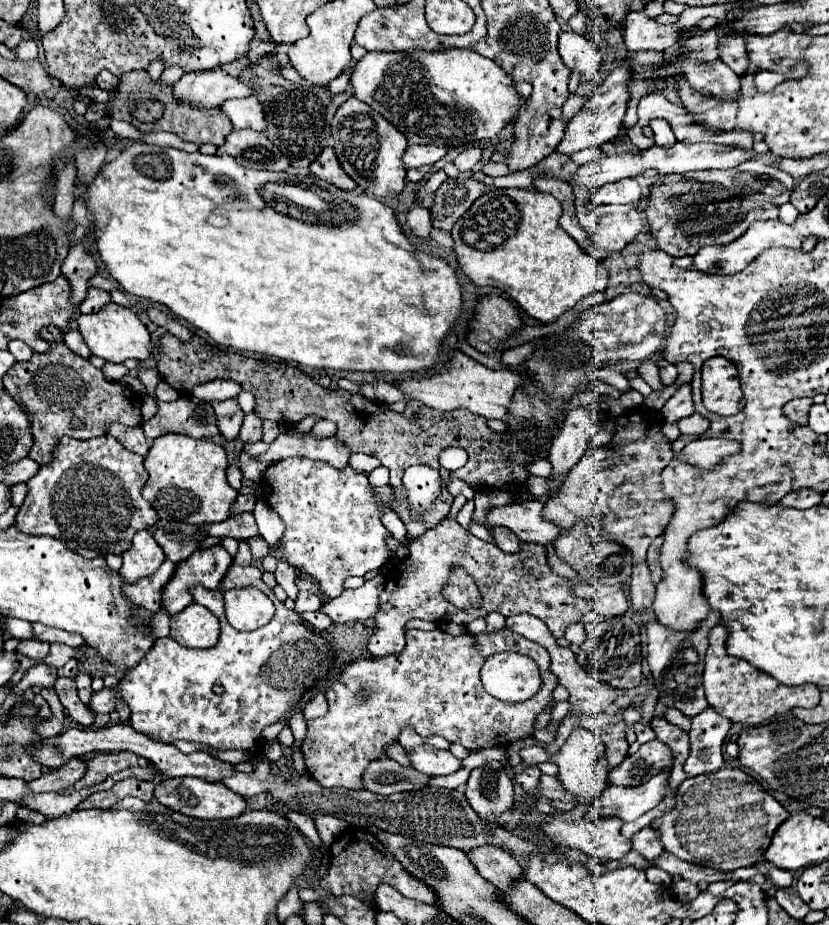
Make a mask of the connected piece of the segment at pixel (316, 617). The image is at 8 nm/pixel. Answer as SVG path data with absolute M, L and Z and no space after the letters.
M320 611L304 612L302 616L310 622L318 632L326 630L332 624L331 619Z

